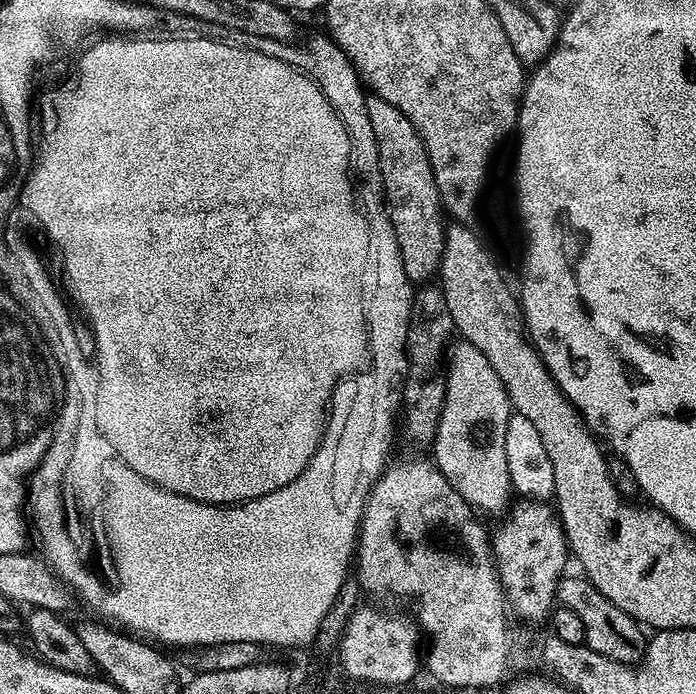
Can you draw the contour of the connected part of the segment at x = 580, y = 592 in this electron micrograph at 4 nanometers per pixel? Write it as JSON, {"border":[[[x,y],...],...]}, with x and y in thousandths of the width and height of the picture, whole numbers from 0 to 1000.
{"border":[[[826,829],[806,830],[803,841],[799,843],[799,865],[809,875],[830,885],[839,909],[839,927],[848,937],[889,957],[918,958],[925,950],[925,938],[931,934],[927,906],[915,893],[905,890],[899,879],[888,879],[888,873],[882,873],[882,867],[876,867],[876,862],[871,862],[871,856],[861,853],[838,829]]]}

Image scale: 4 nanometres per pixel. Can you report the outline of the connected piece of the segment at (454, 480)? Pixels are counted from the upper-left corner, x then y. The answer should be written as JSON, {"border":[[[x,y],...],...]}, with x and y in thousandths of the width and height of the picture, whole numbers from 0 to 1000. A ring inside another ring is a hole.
{"border":[[[661,493],[661,497],[655,503],[652,501],[648,503],[647,517],[641,524],[644,537],[641,573],[638,575],[635,602],[629,608],[626,635],[622,637],[618,651],[619,656],[626,656],[624,659],[625,671],[641,689],[641,695],[647,695],[652,707],[671,726],[678,728],[680,733],[718,731],[723,733],[730,713],[737,713],[739,709],[733,679],[727,671],[726,647],[727,614],[739,589],[716,539],[710,539],[710,527],[704,527],[704,522],[698,522],[698,510],[693,510],[693,504],[687,504],[680,496],[671,493]]]}

